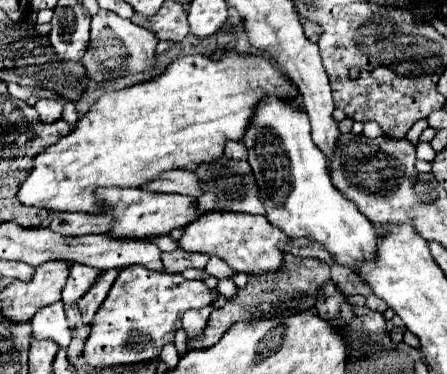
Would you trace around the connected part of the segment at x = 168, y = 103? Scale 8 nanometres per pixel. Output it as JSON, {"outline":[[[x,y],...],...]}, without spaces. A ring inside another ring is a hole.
{"outline":[[[230,50],[218,62],[200,54],[182,56],[150,82],[100,96],[68,136],[60,138],[34,158],[34,168],[20,186],[18,198],[26,206],[40,206],[46,210],[94,212],[94,208],[98,208],[98,204],[94,204],[94,190],[98,186],[140,186],[166,170],[194,168],[194,164],[202,160],[216,160],[222,156],[224,142],[228,138],[242,138],[242,132],[254,114],[254,106],[266,94],[290,98],[296,96],[296,88],[264,56],[240,56]]]}

